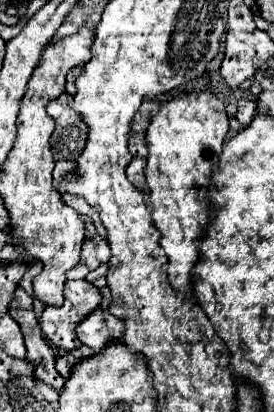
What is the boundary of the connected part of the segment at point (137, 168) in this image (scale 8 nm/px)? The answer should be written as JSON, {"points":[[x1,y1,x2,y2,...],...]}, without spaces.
{"points":[[133,158,131,164,126,168,126,175,133,182,135,188,144,192,147,190,147,186,145,186,145,158]]}

